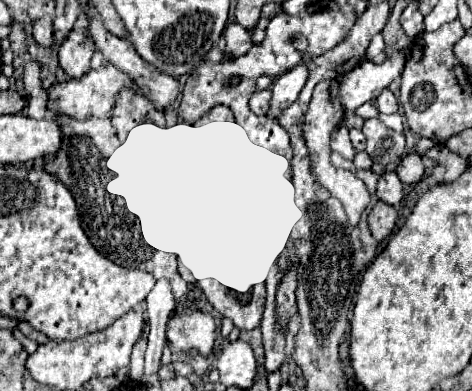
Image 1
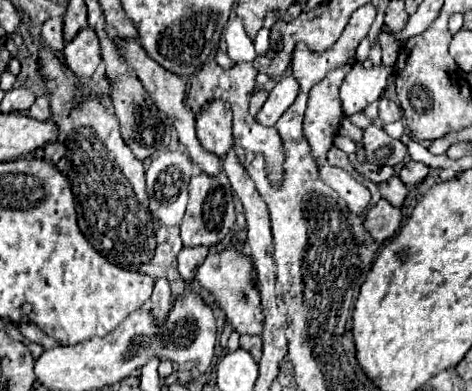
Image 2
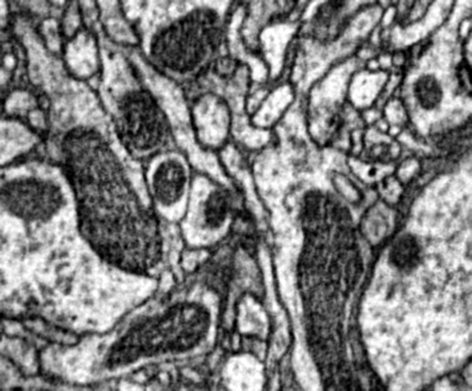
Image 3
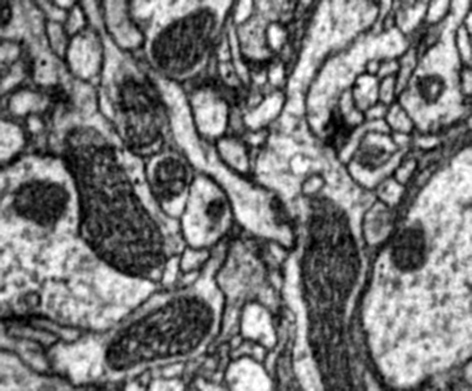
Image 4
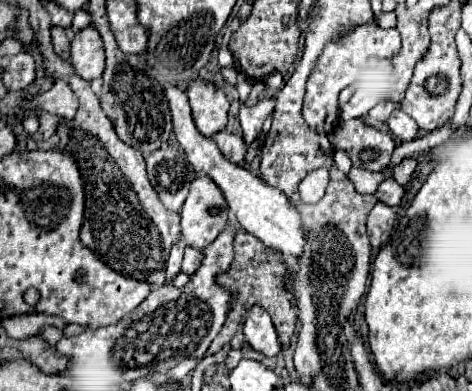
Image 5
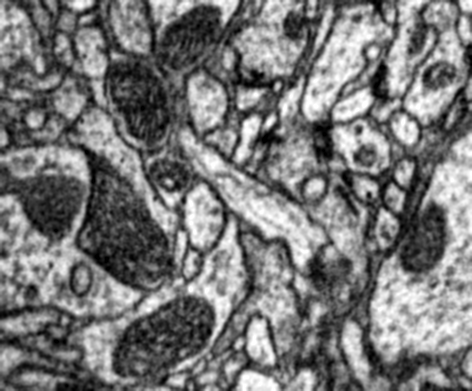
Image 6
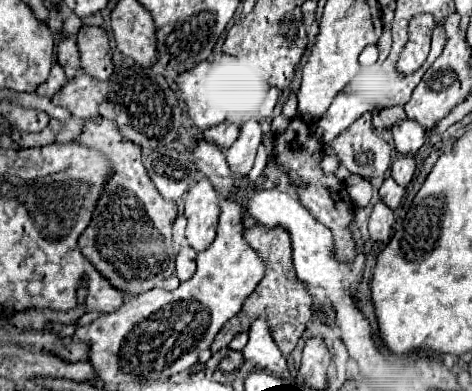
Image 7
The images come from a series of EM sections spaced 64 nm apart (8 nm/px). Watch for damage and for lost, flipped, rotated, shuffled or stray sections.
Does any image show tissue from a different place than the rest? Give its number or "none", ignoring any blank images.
none

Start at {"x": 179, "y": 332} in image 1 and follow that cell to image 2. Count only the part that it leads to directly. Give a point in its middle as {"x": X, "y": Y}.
{"x": 188, "y": 335}

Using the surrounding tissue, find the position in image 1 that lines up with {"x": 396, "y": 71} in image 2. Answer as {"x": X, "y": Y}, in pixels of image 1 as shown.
{"x": 403, "y": 70}

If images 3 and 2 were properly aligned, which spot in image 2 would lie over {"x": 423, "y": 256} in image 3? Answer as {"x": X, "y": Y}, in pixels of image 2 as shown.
{"x": 426, "y": 253}

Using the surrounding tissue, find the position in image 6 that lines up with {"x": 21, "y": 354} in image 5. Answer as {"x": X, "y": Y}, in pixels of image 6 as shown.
{"x": 21, "y": 352}

